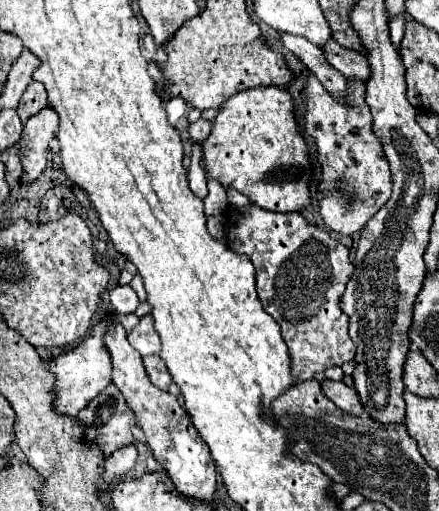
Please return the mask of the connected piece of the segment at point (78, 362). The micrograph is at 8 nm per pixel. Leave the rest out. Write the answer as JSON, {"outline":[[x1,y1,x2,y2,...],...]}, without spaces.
{"outline":[[100,321,98,325,94,325,92,333,78,347,48,361,48,369,56,377,54,389,52,389,52,397,54,397,52,405,56,413,76,417,80,409,84,409,102,389,106,389,106,385,110,385,110,355,102,345,106,327,108,323]]}

